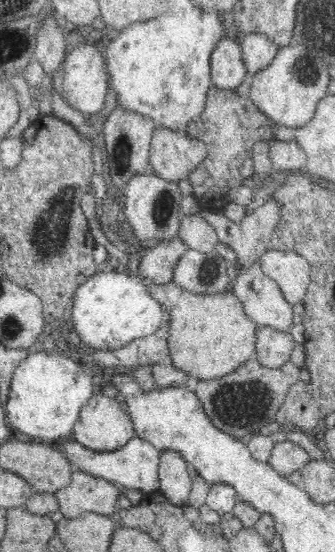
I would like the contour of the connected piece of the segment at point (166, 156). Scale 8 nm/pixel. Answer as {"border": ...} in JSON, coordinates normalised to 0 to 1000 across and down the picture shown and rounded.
{"border":[[[469,228],[457,237],[445,272],[454,312],[516,330],[564,322],[570,312],[606,299],[621,281],[600,252],[582,252],[546,236]]]}

